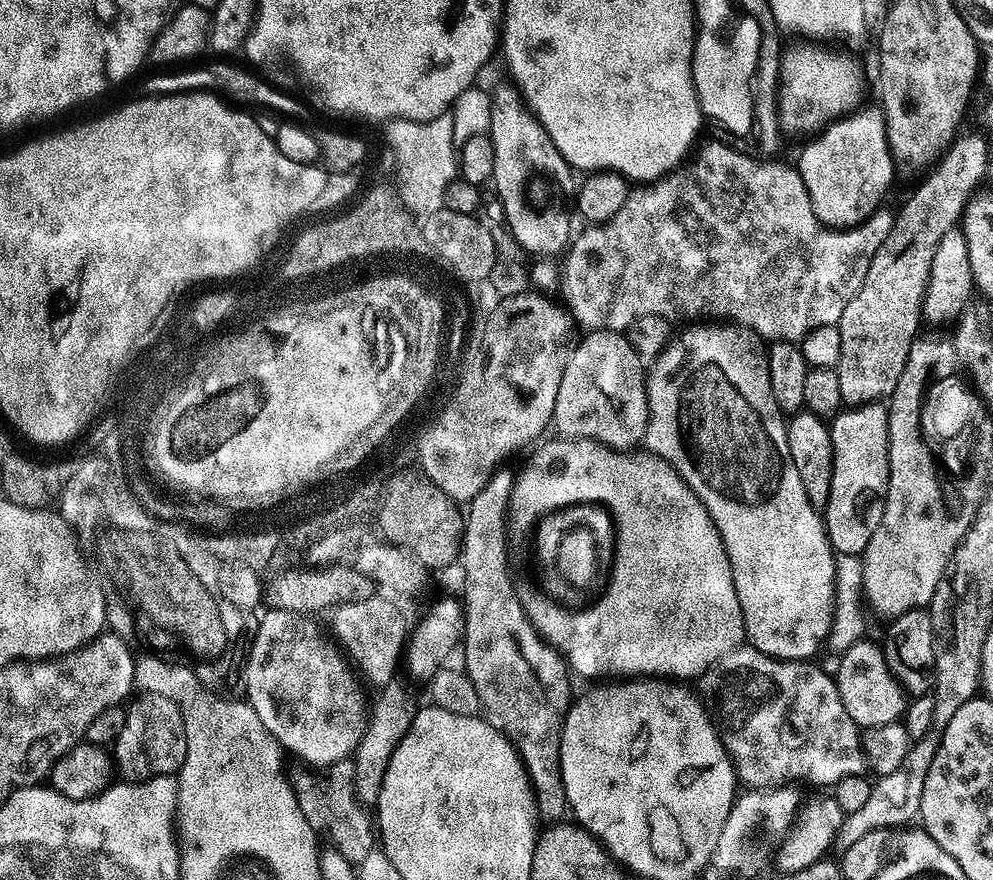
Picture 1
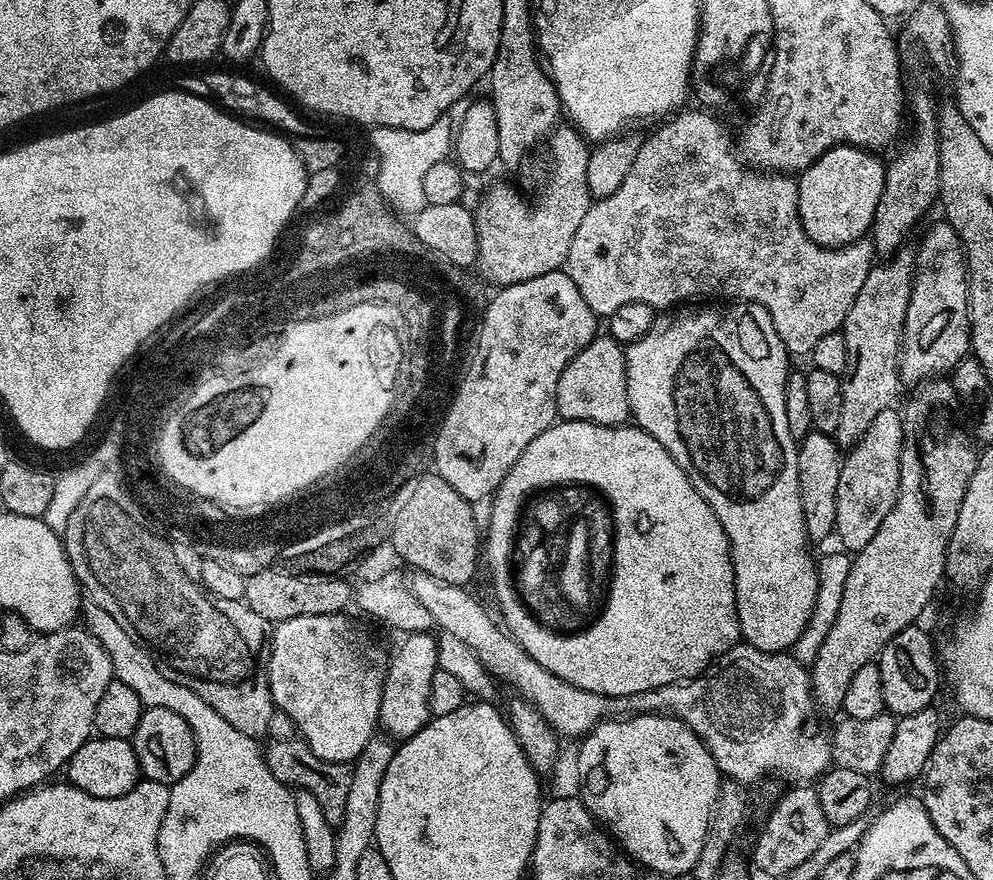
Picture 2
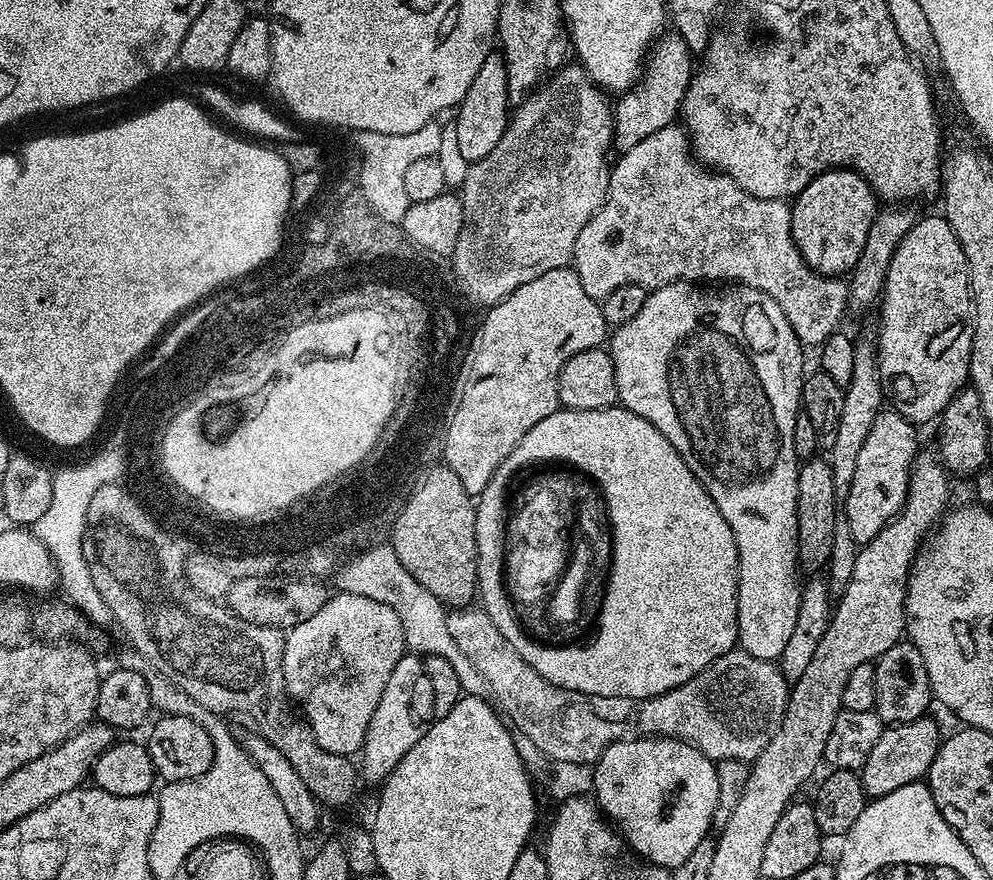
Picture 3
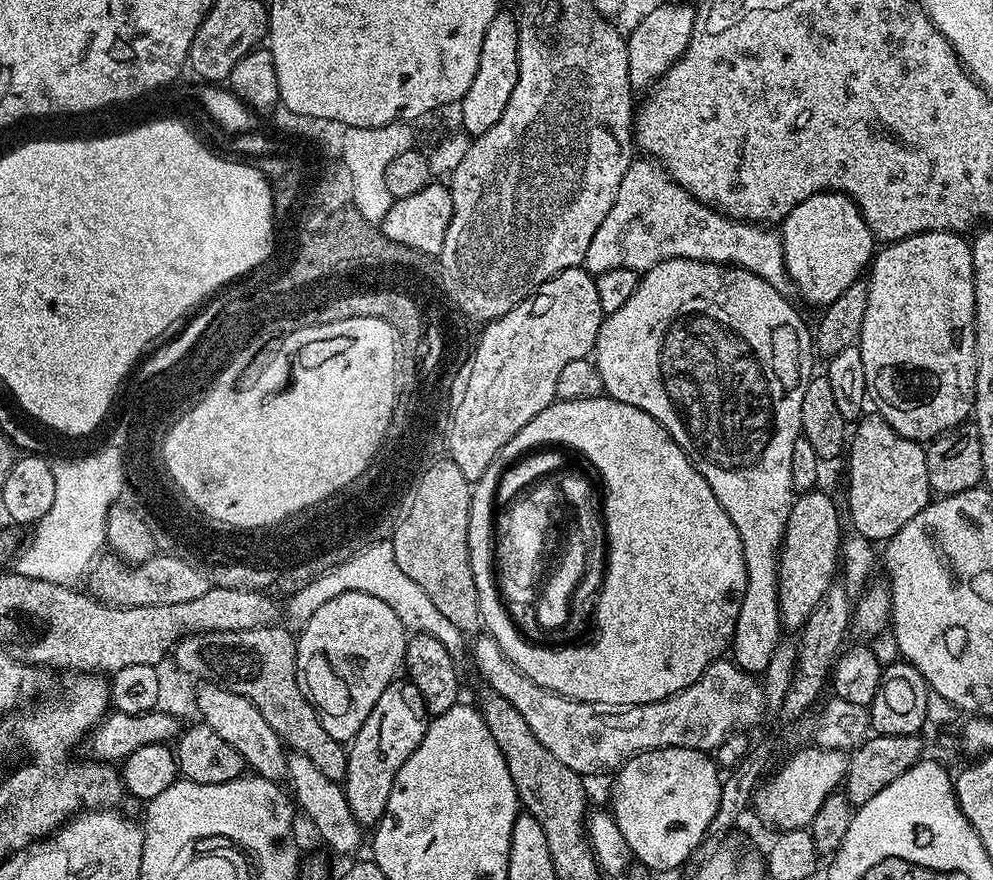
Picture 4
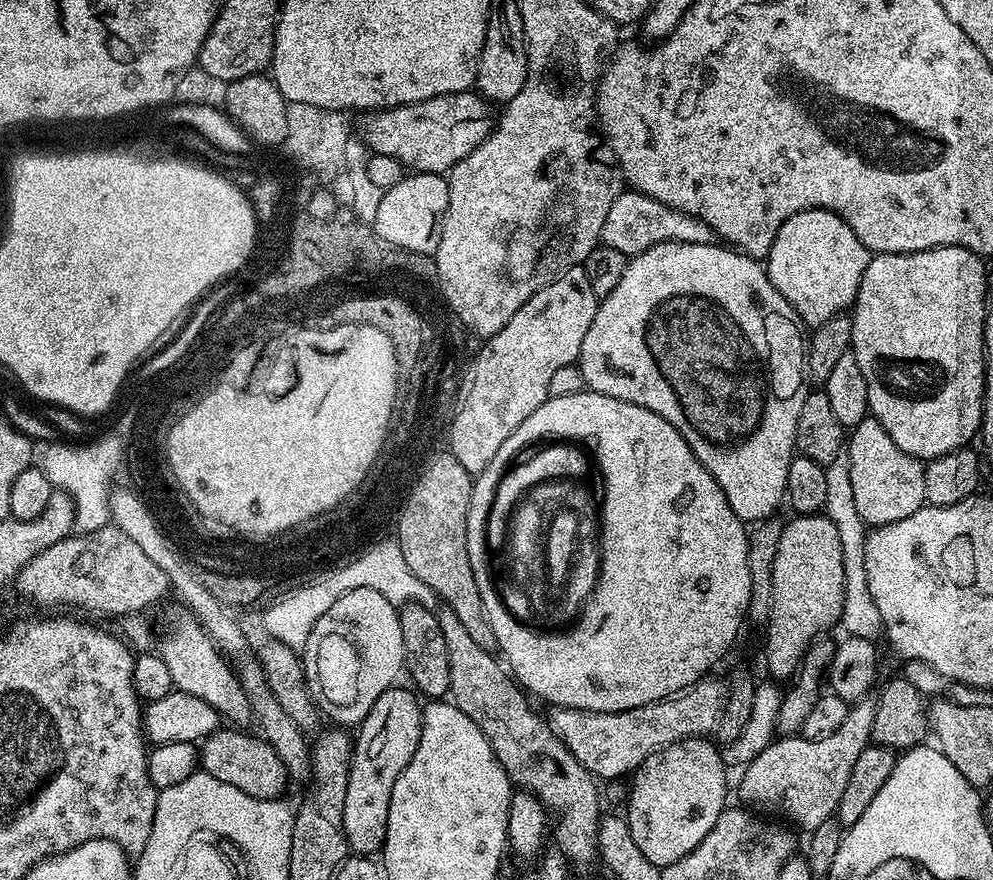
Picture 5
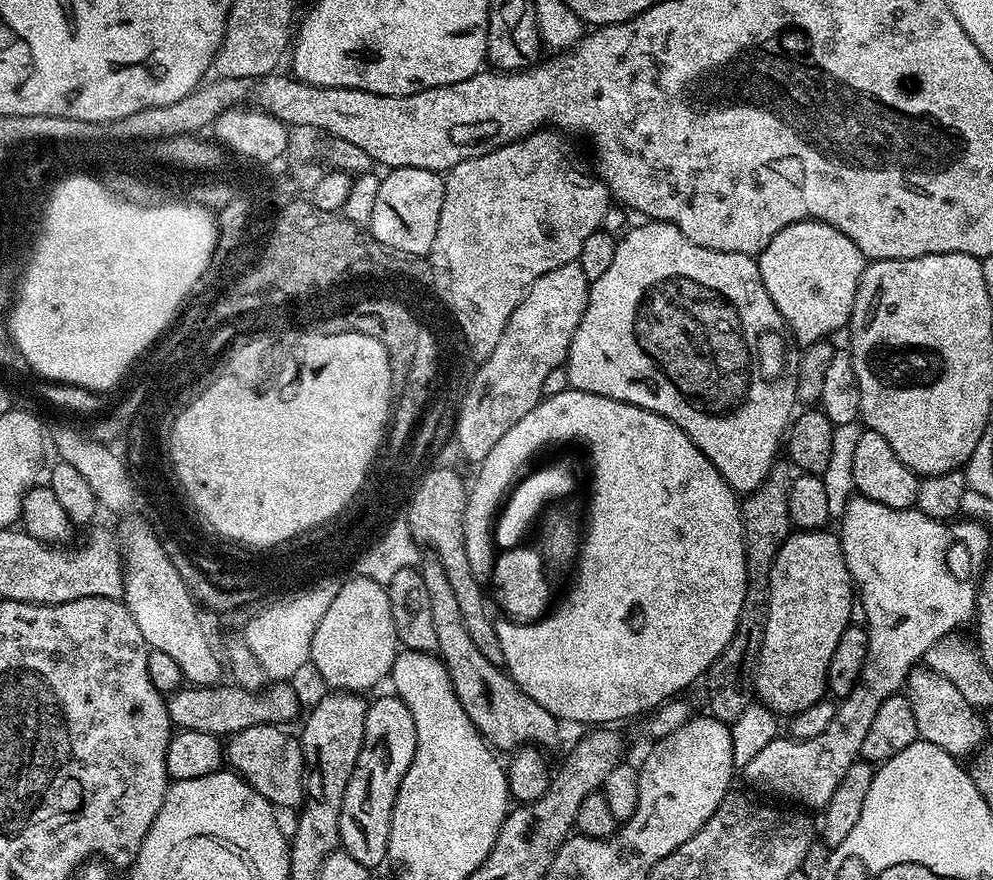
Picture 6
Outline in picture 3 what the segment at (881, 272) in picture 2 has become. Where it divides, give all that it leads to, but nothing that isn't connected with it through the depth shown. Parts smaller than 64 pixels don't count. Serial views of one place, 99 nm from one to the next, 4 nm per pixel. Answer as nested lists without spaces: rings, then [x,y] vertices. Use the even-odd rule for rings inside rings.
[[[871,339],[856,340],[854,350],[854,378],[844,388],[842,402],[842,422],[838,422],[838,435],[834,438],[834,446],[827,449],[826,459],[832,468],[834,478],[834,537],[831,543],[830,558],[826,565],[826,583],[833,595],[839,596],[849,584],[854,572],[854,562],[858,545],[850,531],[850,524],[846,517],[846,498],[850,494],[850,482],[854,482],[854,469],[858,466],[858,454],[862,445],[866,443],[866,434],[870,434],[870,426],[874,426],[874,418],[882,411],[886,400],[886,389],[880,383],[880,368],[876,365],[876,345]]]

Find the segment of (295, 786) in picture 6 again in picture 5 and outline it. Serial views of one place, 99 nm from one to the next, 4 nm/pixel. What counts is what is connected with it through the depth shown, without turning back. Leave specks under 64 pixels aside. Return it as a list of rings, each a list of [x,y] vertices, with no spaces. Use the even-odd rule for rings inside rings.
[[[224,726],[210,733],[198,748],[199,767],[206,775],[218,778],[218,782],[226,782],[226,786],[238,786],[238,790],[242,790],[242,794],[250,794],[250,798],[274,800],[283,797],[290,777],[282,758],[267,740],[244,731],[248,730]]]

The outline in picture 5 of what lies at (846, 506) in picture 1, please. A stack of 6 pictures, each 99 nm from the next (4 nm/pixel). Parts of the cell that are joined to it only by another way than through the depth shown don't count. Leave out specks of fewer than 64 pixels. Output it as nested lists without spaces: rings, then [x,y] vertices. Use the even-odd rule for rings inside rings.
[[[869,414],[864,417],[862,422],[855,424],[847,433],[846,451],[848,461],[850,462],[850,487],[854,489],[854,507],[858,509],[858,514],[862,514],[865,525],[871,526],[872,528],[880,528],[890,522],[902,522],[902,518],[910,518],[910,514],[914,514],[918,509],[925,507],[926,501],[924,495],[926,494],[926,478],[924,477],[924,464],[910,454],[906,454],[906,450],[900,449],[897,444],[895,444],[894,438],[890,438],[890,434],[886,434],[886,430],[882,430],[882,422],[878,422]]]

